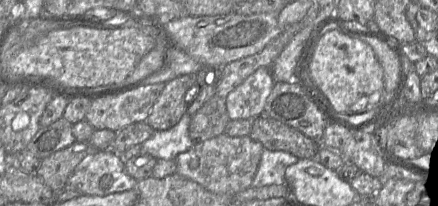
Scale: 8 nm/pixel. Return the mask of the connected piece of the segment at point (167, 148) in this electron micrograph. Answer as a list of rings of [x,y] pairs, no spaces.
[[[185,113],[172,128],[155,130],[149,139],[141,143],[143,152],[156,159],[175,160],[178,154],[188,151],[193,146],[189,135],[191,117]]]

